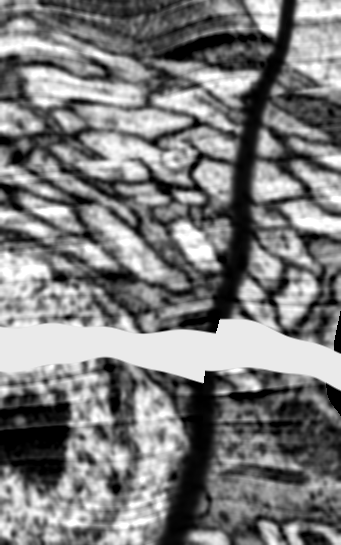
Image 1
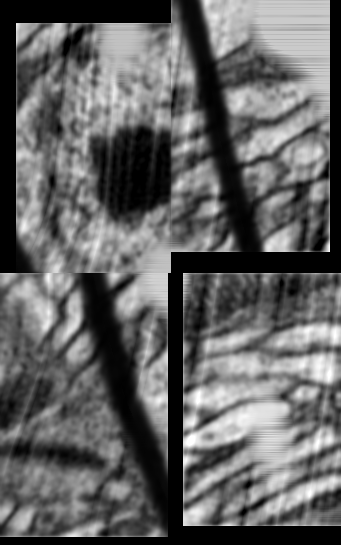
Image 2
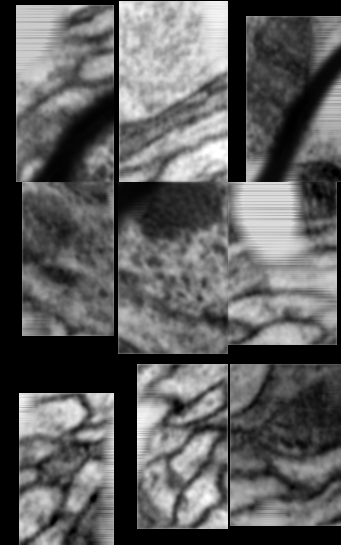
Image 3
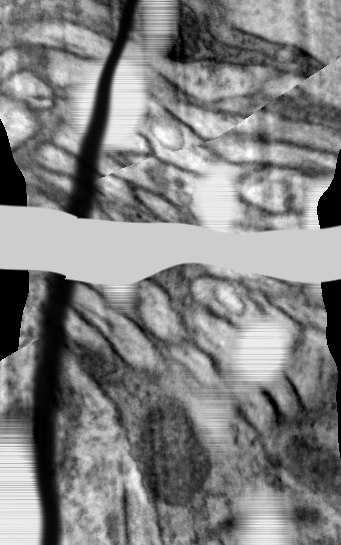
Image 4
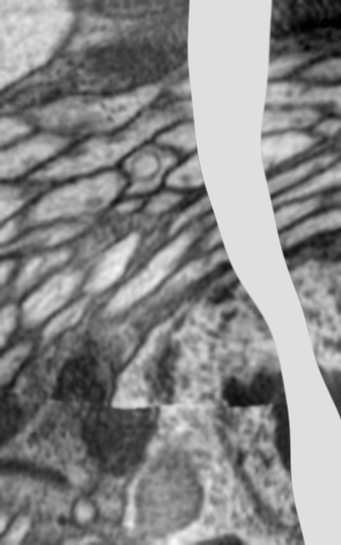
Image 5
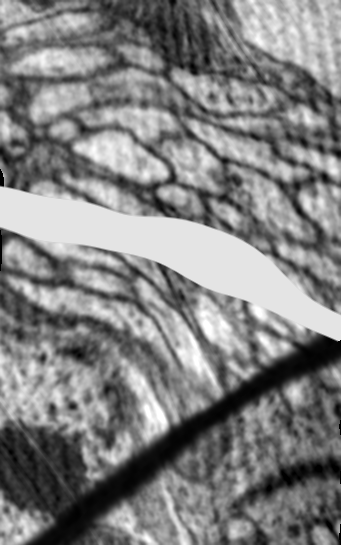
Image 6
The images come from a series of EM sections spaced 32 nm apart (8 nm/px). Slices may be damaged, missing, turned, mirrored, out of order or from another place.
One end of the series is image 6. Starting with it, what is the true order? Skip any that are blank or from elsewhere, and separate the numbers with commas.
6, 4, 2, 5, 1, 3

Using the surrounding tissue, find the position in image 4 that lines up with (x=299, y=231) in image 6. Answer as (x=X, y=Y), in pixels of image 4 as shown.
(x=241, y=217)

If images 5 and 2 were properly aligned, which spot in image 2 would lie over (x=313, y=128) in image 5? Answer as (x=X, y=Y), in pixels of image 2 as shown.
(x=292, y=394)

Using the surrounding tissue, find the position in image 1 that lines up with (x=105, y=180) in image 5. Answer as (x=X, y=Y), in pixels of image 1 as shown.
(x=217, y=171)

